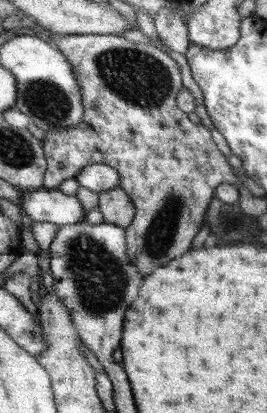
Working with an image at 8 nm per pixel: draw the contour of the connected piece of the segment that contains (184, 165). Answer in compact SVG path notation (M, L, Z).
M51 34L51 39L57 44L57 49L61 51L72 63L73 70L76 73L77 81L80 82L81 90L84 95L84 120L75 126L69 126L67 129L61 129L60 132L46 133L45 138L41 142L42 149L45 153L47 168L43 179L43 188L57 189L57 186L64 180L75 178L85 166L92 164L106 164L115 169L119 173L119 185L129 195L131 202L135 205L135 214L132 223L126 228L128 238L128 254L132 256L132 262L136 264L137 270L141 272L144 278L156 268L165 266L173 258L180 257L182 254L191 250L191 241L195 238L195 234L200 230L204 223L204 216L211 204L212 198L215 196L216 188L223 182L239 187L243 185L243 181L233 174L233 168L229 166L227 158L217 150L215 142L211 140L209 129L202 124L195 124L187 118L187 113L181 110L177 98L180 94L183 84L181 83L181 68L179 64L171 58L171 56L155 45L145 43L135 43L126 40L121 35L57 35Z

